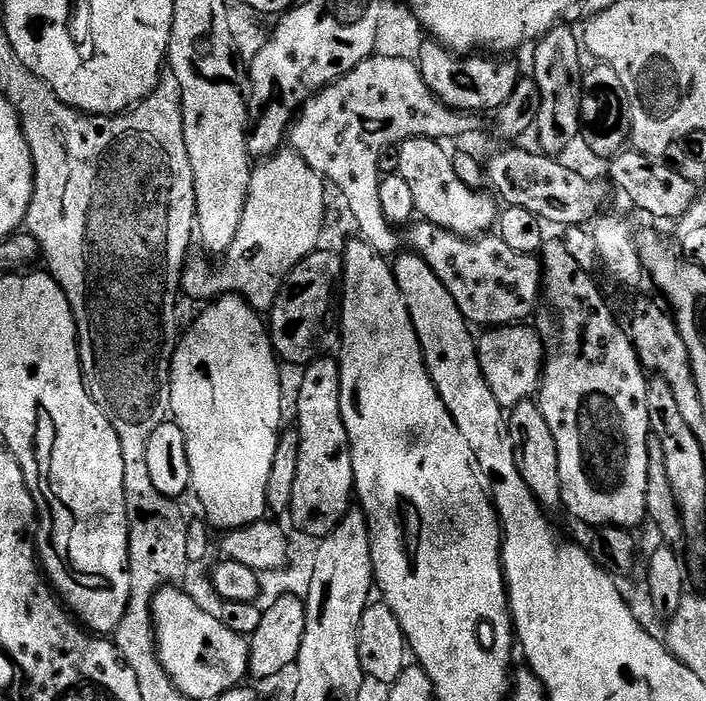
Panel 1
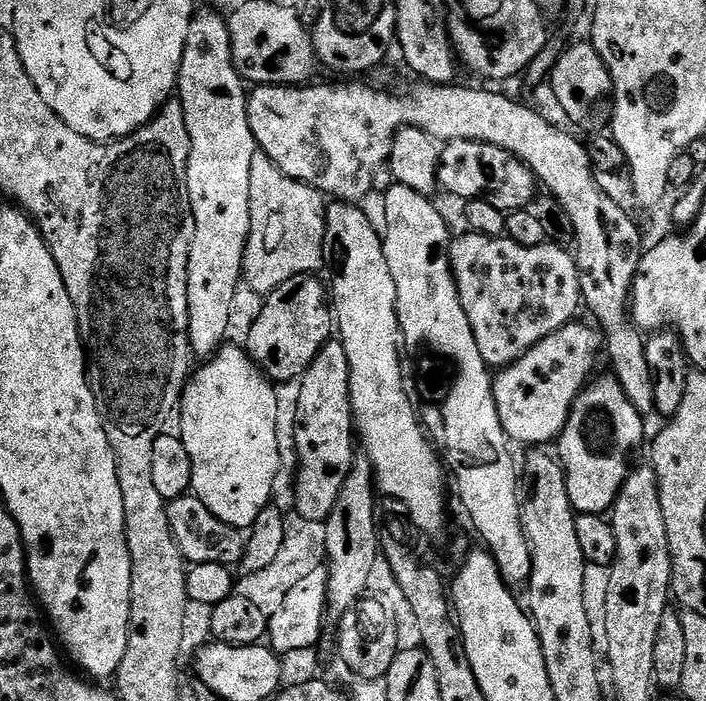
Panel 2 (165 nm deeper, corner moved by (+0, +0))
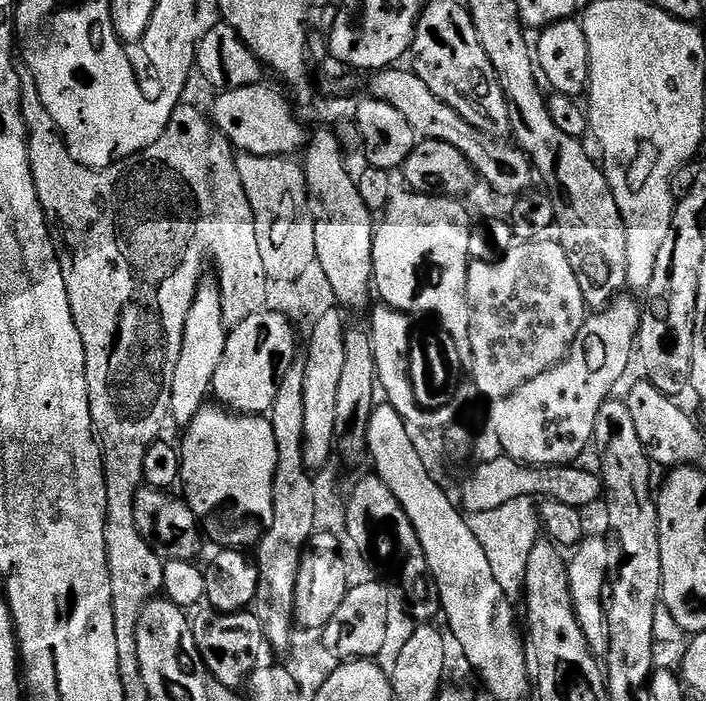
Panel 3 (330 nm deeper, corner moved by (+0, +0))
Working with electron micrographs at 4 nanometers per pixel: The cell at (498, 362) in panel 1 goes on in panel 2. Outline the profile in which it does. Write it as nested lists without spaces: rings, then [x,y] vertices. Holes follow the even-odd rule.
[[[571,322],[561,326],[556,332],[542,338],[529,352],[522,354],[522,358],[518,358],[513,364],[507,364],[495,373],[492,393],[498,406],[498,418],[509,441],[516,443],[517,440],[520,444],[532,444],[528,446],[548,446],[544,444],[550,443],[551,440],[552,443],[559,441],[574,402],[593,379],[596,355],[599,352],[603,353],[606,348],[606,340],[599,327],[591,323],[590,325],[578,323]]]

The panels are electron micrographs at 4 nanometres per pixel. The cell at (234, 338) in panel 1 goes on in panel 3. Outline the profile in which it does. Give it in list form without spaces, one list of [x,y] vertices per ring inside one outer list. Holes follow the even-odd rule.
[[[206,406],[197,416],[190,421],[183,429],[184,441],[179,441],[178,451],[180,453],[180,479],[179,483],[184,484],[183,499],[190,506],[190,510],[195,514],[197,520],[201,521],[206,529],[207,535],[212,536],[224,548],[235,548],[237,550],[247,549],[247,544],[255,545],[260,537],[264,535],[267,527],[272,522],[272,483],[276,473],[276,463],[278,462],[278,446],[274,442],[274,430],[272,421],[267,415],[249,416],[247,414],[233,414],[223,406]]]

